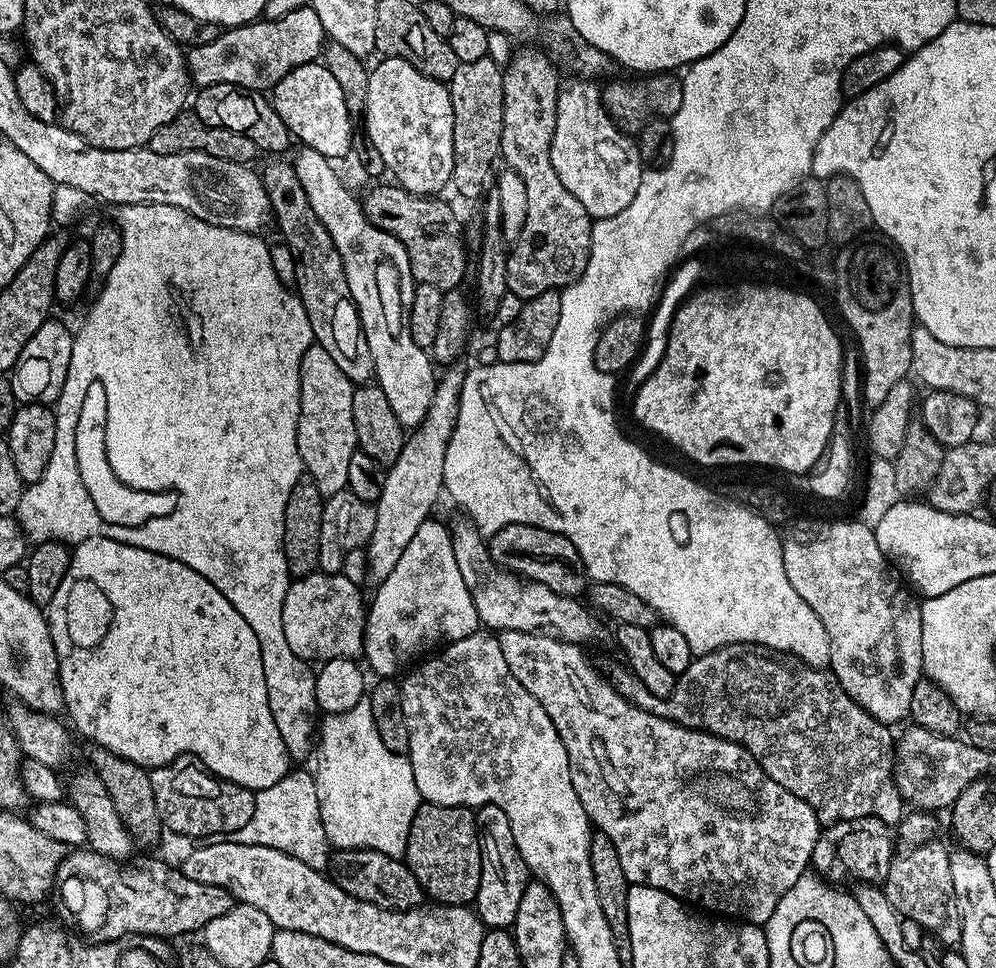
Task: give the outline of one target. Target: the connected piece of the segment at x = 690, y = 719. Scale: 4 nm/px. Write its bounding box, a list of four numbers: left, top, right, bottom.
[610,644,906,826]

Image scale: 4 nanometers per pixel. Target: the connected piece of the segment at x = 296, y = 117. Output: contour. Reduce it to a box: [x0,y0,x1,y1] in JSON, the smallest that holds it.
[270,62,354,162]

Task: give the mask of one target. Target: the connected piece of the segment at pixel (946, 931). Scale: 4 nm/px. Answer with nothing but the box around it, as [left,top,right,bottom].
[882,838,962,946]

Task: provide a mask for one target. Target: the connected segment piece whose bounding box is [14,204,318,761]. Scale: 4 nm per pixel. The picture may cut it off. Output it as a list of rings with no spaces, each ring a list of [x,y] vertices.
[[[121,204],[117,212],[120,213],[117,214],[114,220],[121,232],[121,252],[118,254],[117,262],[114,263],[114,268],[110,270],[110,274],[105,280],[104,288],[91,301],[92,309],[89,310],[88,317],[84,320],[84,325],[80,329],[78,327],[75,329],[72,338],[72,353],[70,354],[70,366],[66,374],[66,382],[62,386],[62,394],[56,399],[54,405],[56,414],[54,454],[50,454],[50,462],[46,466],[42,478],[38,478],[38,482],[25,487],[20,499],[20,505],[17,506],[14,516],[19,521],[24,535],[33,545],[59,540],[61,544],[75,546],[82,540],[90,539],[91,536],[101,536],[102,538],[110,538],[114,542],[122,542],[130,546],[138,546],[142,550],[150,550],[154,554],[162,554],[166,558],[174,558],[178,562],[190,566],[190,570],[202,574],[202,578],[209,580],[226,597],[230,602],[230,606],[234,606],[234,610],[238,610],[238,614],[242,614],[242,618],[246,618],[246,622],[250,622],[250,630],[254,630],[254,634],[258,634],[258,642],[262,650],[262,670],[266,674],[266,694],[268,695],[270,714],[274,714],[274,726],[278,726],[278,734],[282,734],[282,742],[293,761],[304,760],[308,755],[309,759],[313,755],[314,737],[318,732],[318,709],[315,700],[317,673],[313,669],[308,669],[311,668],[309,661],[298,658],[294,654],[294,650],[290,650],[290,642],[286,642],[286,630],[282,626],[282,608],[286,602],[286,594],[288,593],[290,583],[288,559],[284,553],[286,502],[290,502],[290,490],[294,490],[294,486],[302,479],[302,473],[304,472],[304,463],[301,462],[300,455],[298,454],[298,414],[300,413],[300,363],[302,362],[302,354],[306,354],[306,350],[314,342],[310,318],[306,318],[306,310],[295,291],[289,290],[280,281],[278,274],[274,274],[274,266],[270,262],[270,247],[267,243],[263,244],[260,241],[261,237],[259,235],[207,224],[198,218],[194,218],[186,210],[178,210],[176,205]]]

